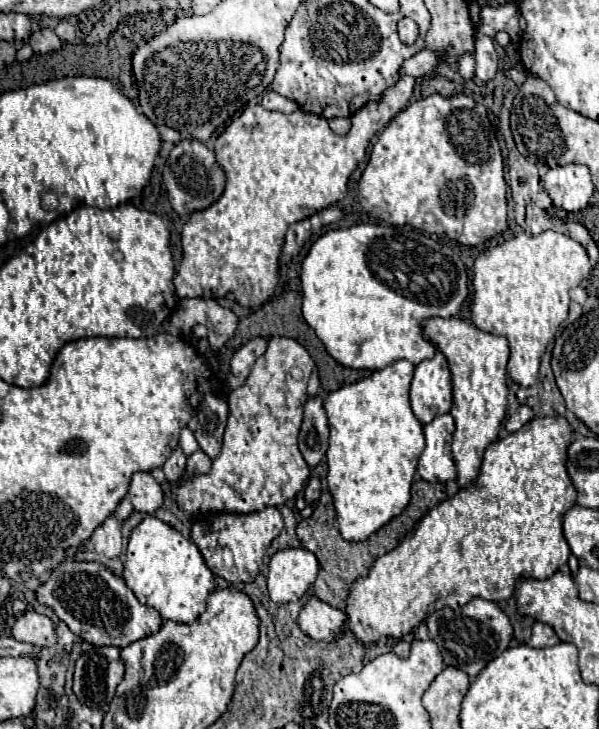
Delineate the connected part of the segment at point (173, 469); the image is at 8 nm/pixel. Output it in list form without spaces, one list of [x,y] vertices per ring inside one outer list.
[[[177,446],[171,452],[171,456],[165,460],[163,472],[165,472],[165,476],[167,476],[169,482],[177,482],[181,478],[181,474],[185,472],[185,454],[183,454],[181,446]]]

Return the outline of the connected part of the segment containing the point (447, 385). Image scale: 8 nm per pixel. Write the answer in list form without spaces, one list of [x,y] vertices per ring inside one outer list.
[[[441,352],[415,366],[409,396],[413,414],[421,424],[429,424],[435,416],[447,414],[451,410],[451,374]]]

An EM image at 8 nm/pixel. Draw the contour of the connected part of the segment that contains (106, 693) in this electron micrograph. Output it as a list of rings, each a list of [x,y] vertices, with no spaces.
[[[87,648],[75,662],[73,694],[89,708],[107,710],[117,684],[123,680],[123,670],[119,648]]]

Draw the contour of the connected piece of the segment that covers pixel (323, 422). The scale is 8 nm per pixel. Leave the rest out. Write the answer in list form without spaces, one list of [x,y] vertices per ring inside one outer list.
[[[311,398],[305,404],[303,424],[299,432],[299,450],[309,468],[315,468],[325,456],[327,438],[329,438],[329,426],[321,398]]]

